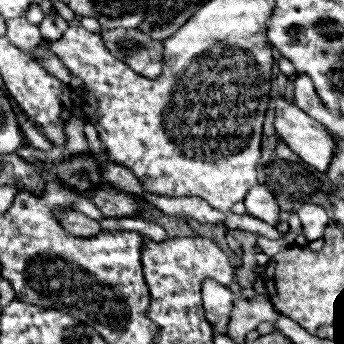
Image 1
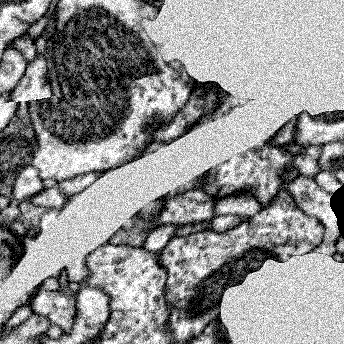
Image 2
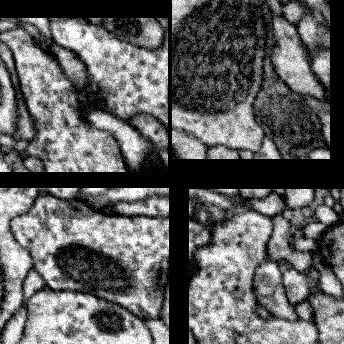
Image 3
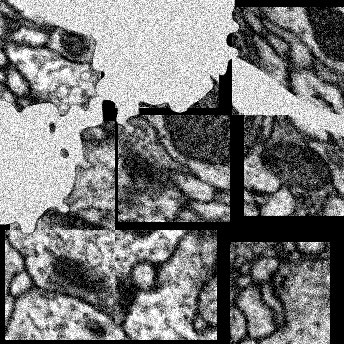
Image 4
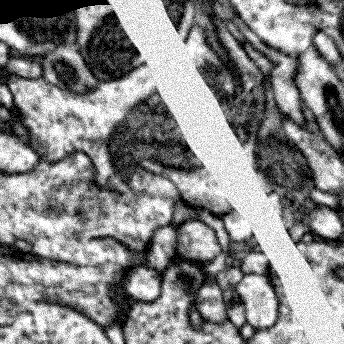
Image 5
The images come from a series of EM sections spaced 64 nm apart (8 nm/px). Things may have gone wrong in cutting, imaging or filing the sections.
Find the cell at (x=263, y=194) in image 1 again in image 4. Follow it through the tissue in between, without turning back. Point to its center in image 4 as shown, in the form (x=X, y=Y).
(x=282, y=203)

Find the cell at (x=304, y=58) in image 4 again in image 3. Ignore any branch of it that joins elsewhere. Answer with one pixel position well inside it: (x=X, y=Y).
(x=315, y=36)

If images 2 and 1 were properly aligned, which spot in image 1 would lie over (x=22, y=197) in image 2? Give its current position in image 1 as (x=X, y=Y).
(x=263, y=224)

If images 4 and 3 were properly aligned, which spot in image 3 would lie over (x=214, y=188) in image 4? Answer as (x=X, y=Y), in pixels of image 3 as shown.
(x=211, y=146)

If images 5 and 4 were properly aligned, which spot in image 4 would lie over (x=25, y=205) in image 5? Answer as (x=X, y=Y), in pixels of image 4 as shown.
(x=97, y=172)

